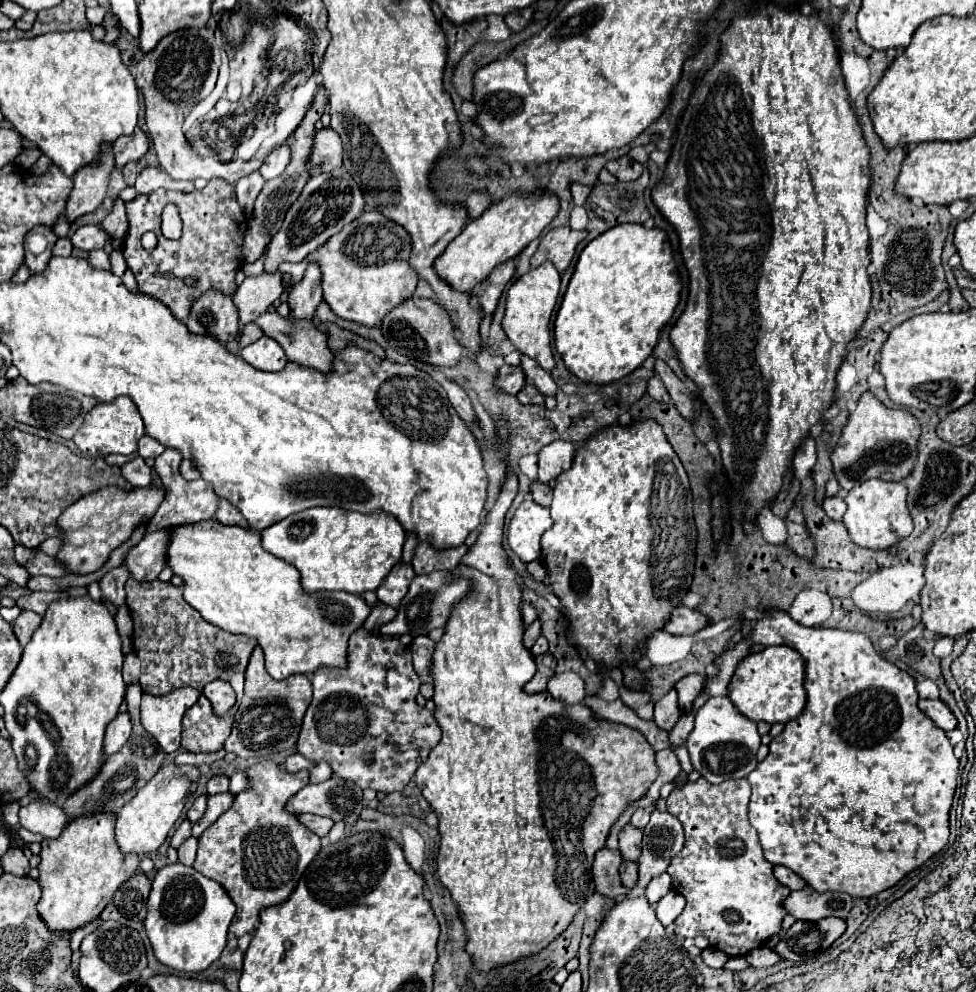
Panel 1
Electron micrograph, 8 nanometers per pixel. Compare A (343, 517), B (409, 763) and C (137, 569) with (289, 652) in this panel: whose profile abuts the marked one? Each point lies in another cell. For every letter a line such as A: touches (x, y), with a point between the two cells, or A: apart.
A: touches (299, 573)
B: touches (346, 656)
C: touches (167, 547)

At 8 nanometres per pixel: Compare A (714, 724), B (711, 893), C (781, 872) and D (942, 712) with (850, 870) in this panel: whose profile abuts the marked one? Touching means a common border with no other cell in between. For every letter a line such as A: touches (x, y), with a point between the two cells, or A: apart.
A: touches (753, 770)
B: touches (754, 826)
C: touches (793, 872)
D: touches (929, 718)

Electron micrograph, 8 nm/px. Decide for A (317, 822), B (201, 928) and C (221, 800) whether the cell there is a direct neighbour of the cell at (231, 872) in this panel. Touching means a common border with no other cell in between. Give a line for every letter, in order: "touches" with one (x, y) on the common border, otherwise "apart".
A: touches (308, 828)
B: touches (225, 892)
C: touches (216, 818)

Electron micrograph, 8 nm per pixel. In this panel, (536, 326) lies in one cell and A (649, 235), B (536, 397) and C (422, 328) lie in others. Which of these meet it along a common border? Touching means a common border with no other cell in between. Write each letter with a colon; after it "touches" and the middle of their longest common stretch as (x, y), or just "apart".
A: touches (552, 333)
B: apart
C: apart

